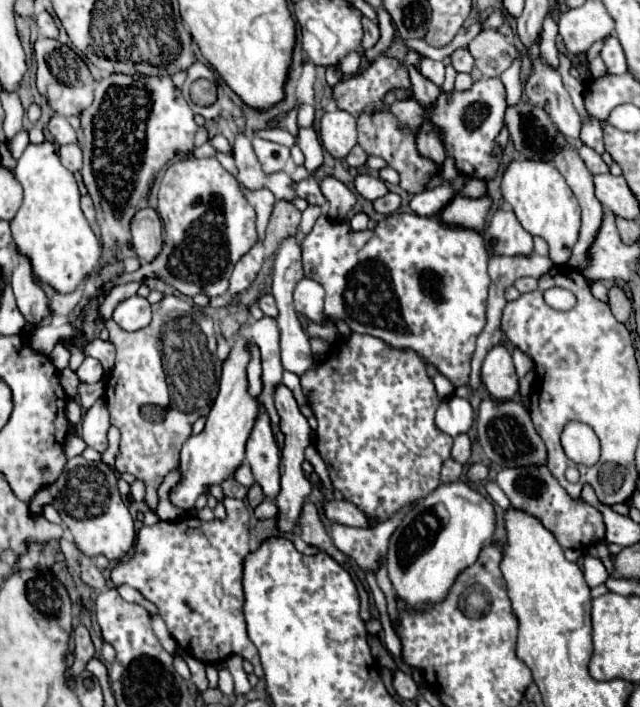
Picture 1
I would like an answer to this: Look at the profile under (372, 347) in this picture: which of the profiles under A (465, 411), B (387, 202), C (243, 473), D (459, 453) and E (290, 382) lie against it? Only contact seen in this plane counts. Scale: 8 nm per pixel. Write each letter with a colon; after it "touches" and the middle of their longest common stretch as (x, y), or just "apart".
A: touches (436, 423)
B: apart
C: apart
D: touches (451, 448)
E: touches (302, 391)

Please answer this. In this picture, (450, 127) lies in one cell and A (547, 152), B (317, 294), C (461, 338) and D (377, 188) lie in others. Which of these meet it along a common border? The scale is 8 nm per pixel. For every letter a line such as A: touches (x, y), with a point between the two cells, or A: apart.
A: touches (504, 115)
B: apart
C: apart
D: apart

